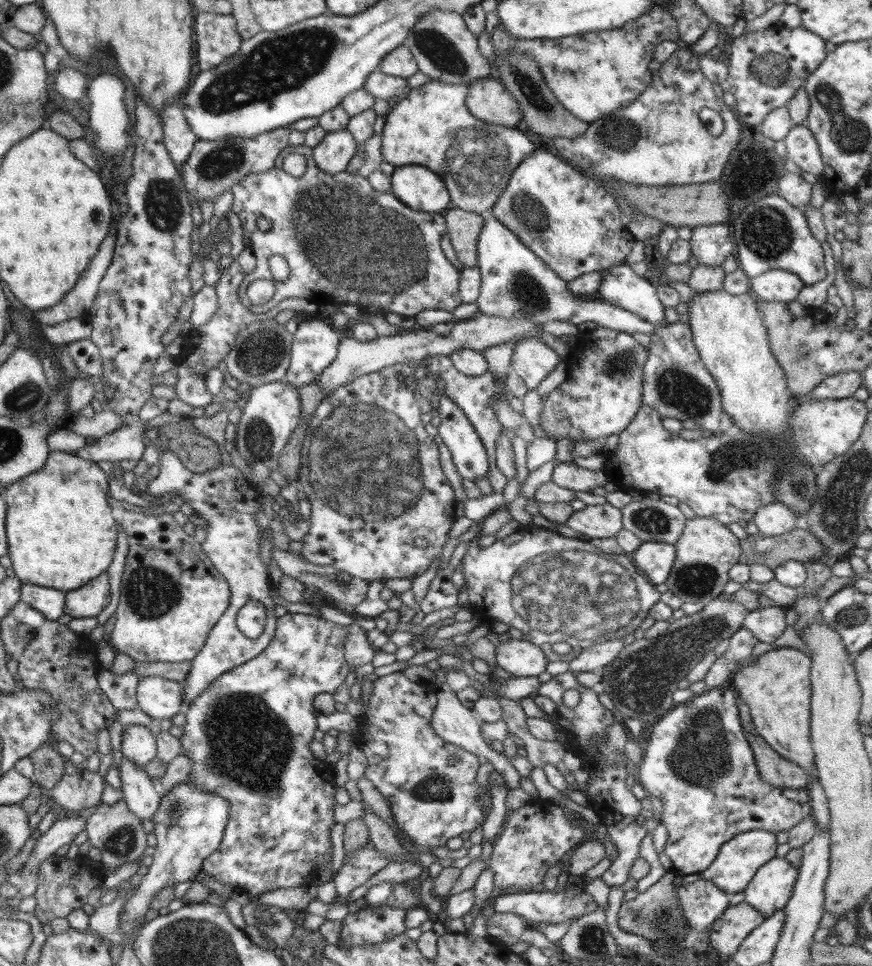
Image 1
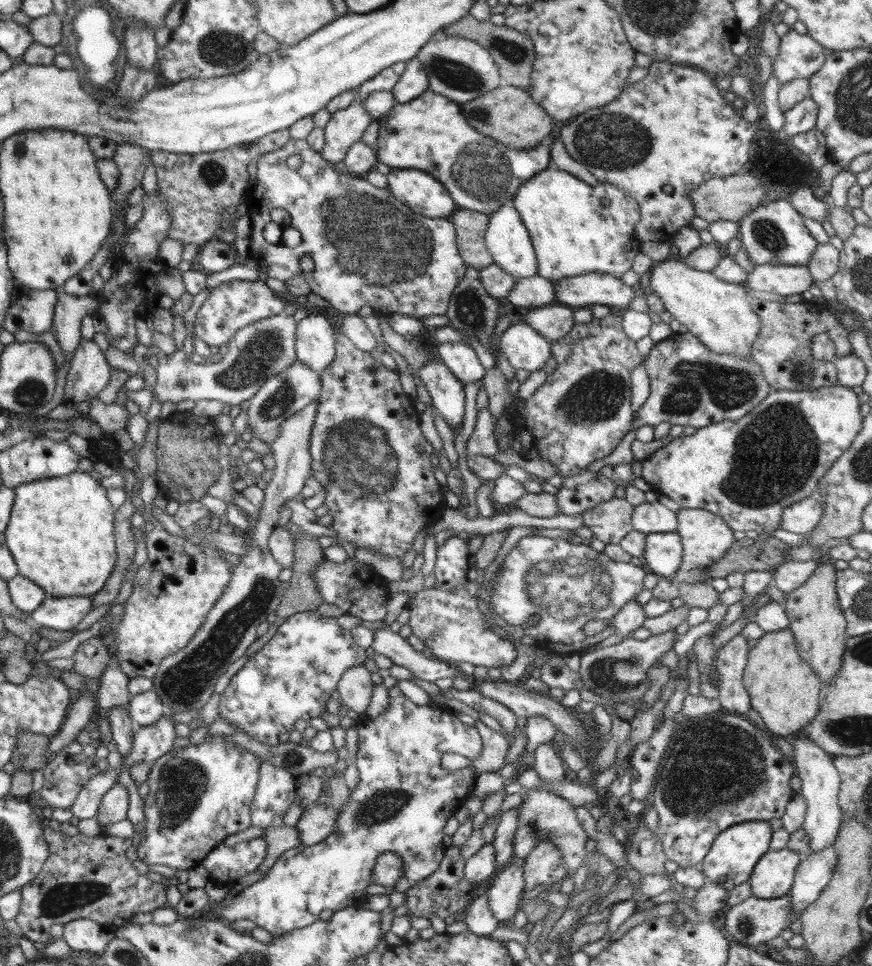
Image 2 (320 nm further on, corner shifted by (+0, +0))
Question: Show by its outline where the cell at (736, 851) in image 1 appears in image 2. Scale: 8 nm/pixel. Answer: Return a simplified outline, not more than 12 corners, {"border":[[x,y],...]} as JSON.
{"border":[[744,821],[716,835],[700,864],[730,891],[770,849],[767,821]]}

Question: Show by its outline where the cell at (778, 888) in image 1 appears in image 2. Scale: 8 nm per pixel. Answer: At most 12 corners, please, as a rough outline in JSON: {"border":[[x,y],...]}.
{"border":[[768,849],[750,875],[761,899],[789,894],[801,856]]}

